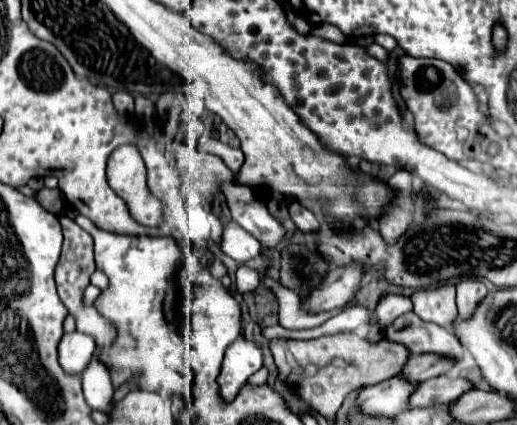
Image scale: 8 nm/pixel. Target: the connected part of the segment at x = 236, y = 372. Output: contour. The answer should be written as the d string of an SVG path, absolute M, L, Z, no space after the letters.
M239 337L225 351L221 375L217 379L223 397L229 401L237 395L237 389L263 367L263 351L257 341Z

